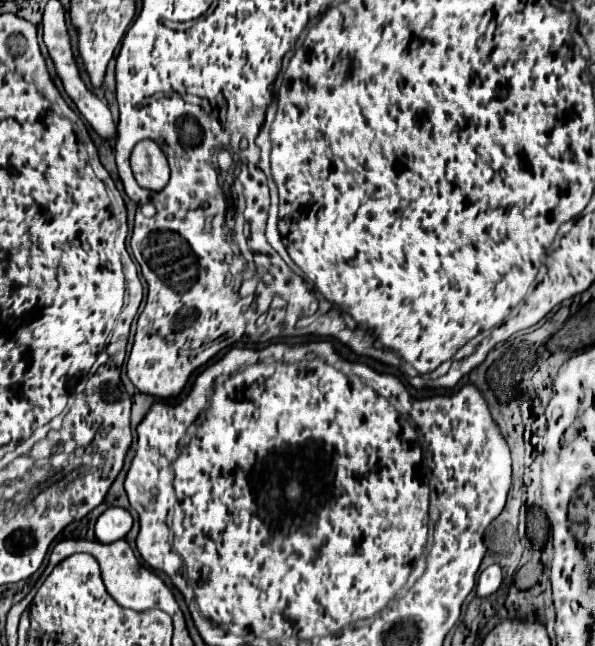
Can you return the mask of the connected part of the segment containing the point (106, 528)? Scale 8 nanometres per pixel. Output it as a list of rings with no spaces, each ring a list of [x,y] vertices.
[[[107,508],[95,524],[95,536],[101,544],[111,544],[127,536],[133,526],[133,516],[125,508]]]

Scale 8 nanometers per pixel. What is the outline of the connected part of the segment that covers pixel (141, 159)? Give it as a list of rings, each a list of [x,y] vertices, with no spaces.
[[[141,140],[131,152],[131,170],[141,188],[159,192],[169,182],[169,164],[163,150],[153,140]]]

